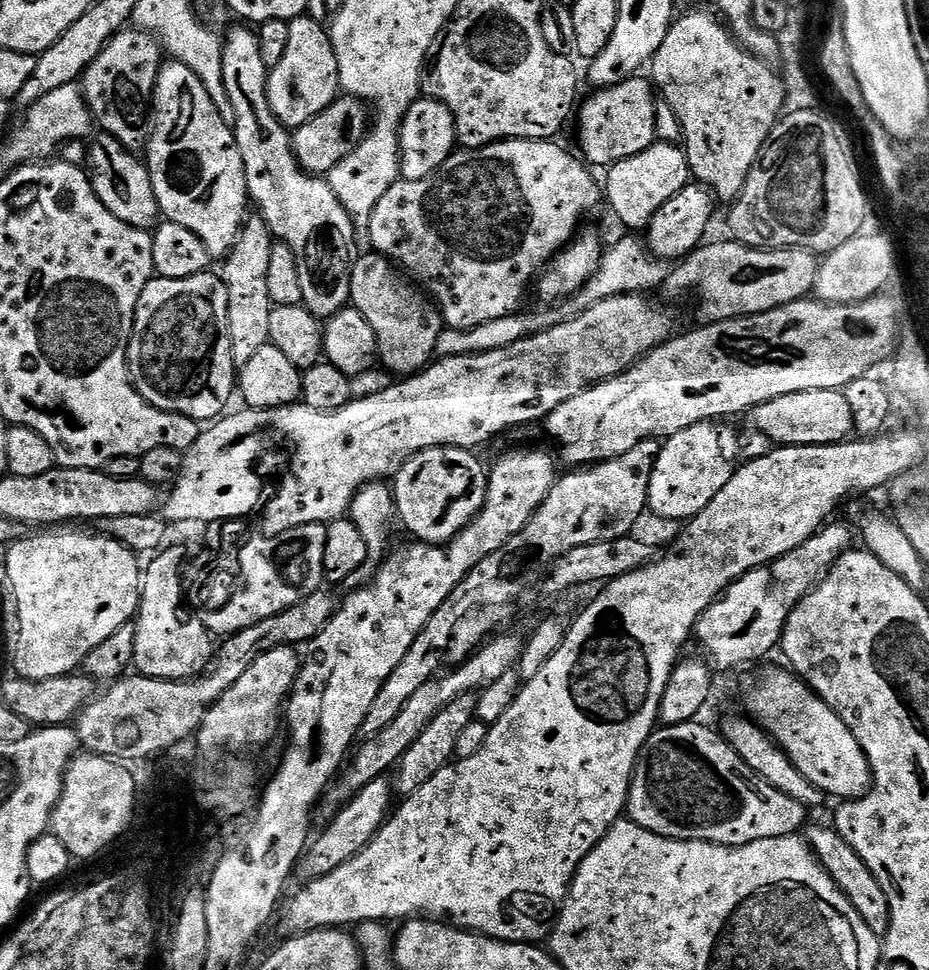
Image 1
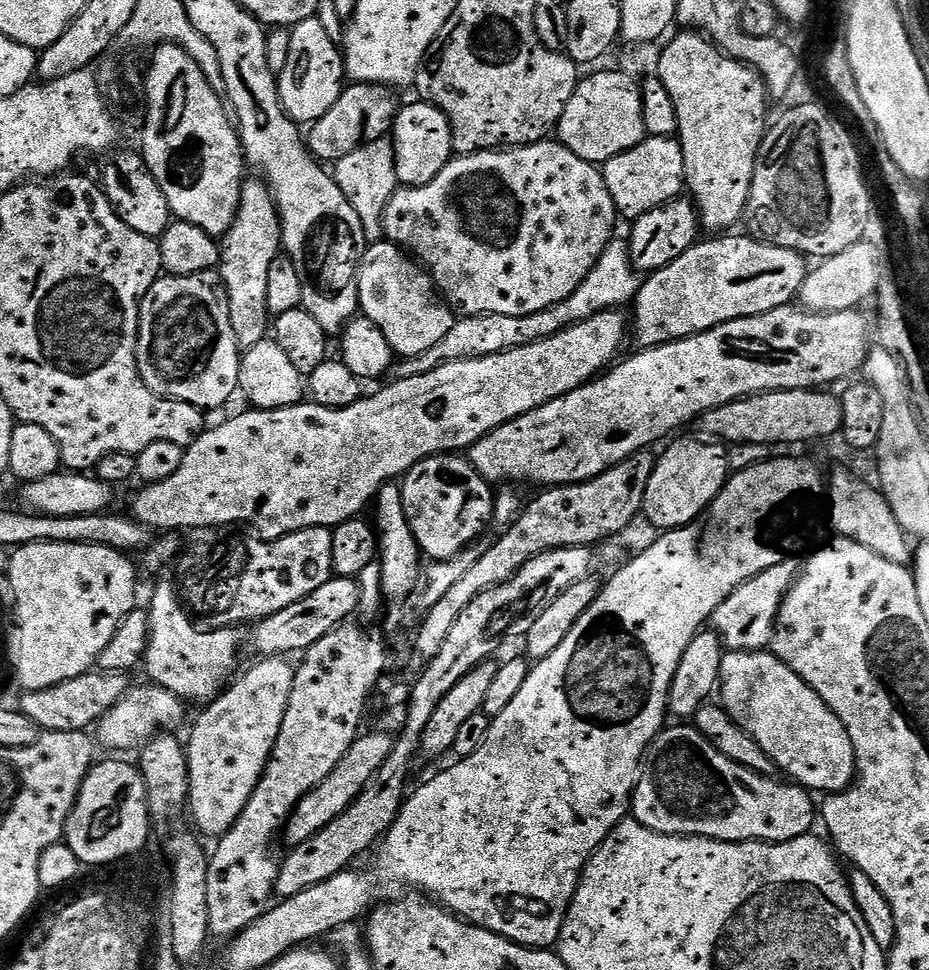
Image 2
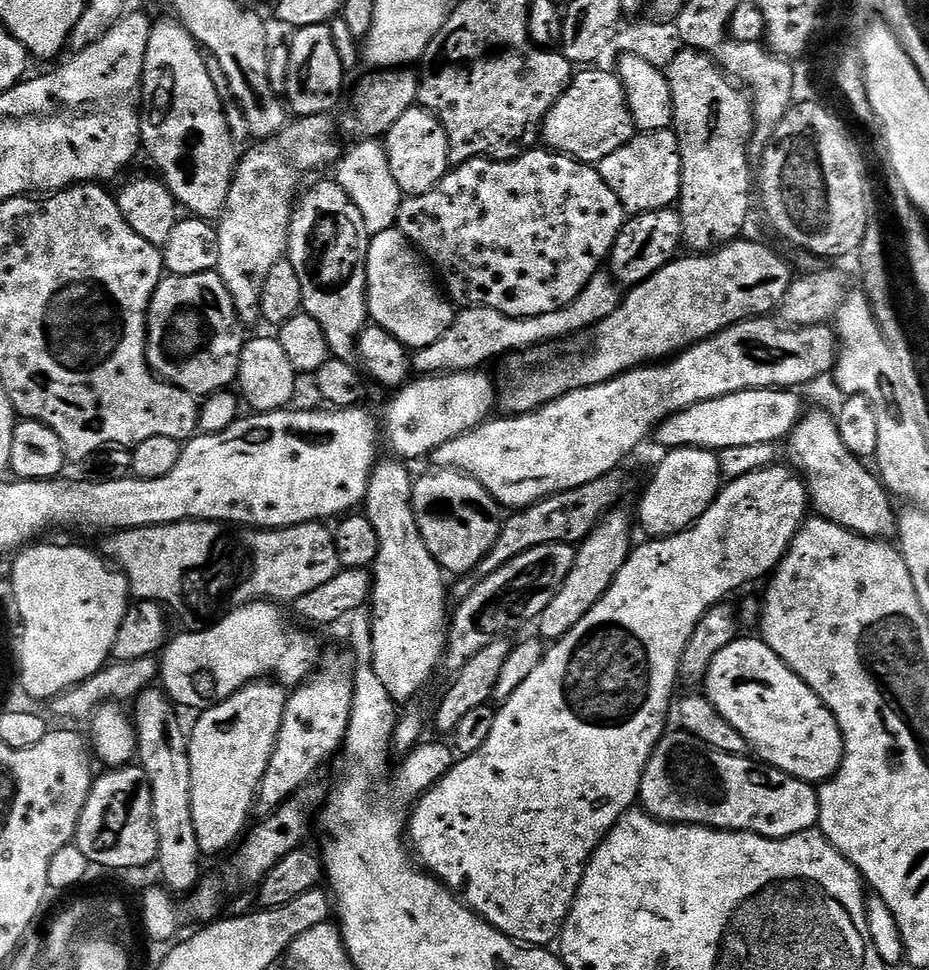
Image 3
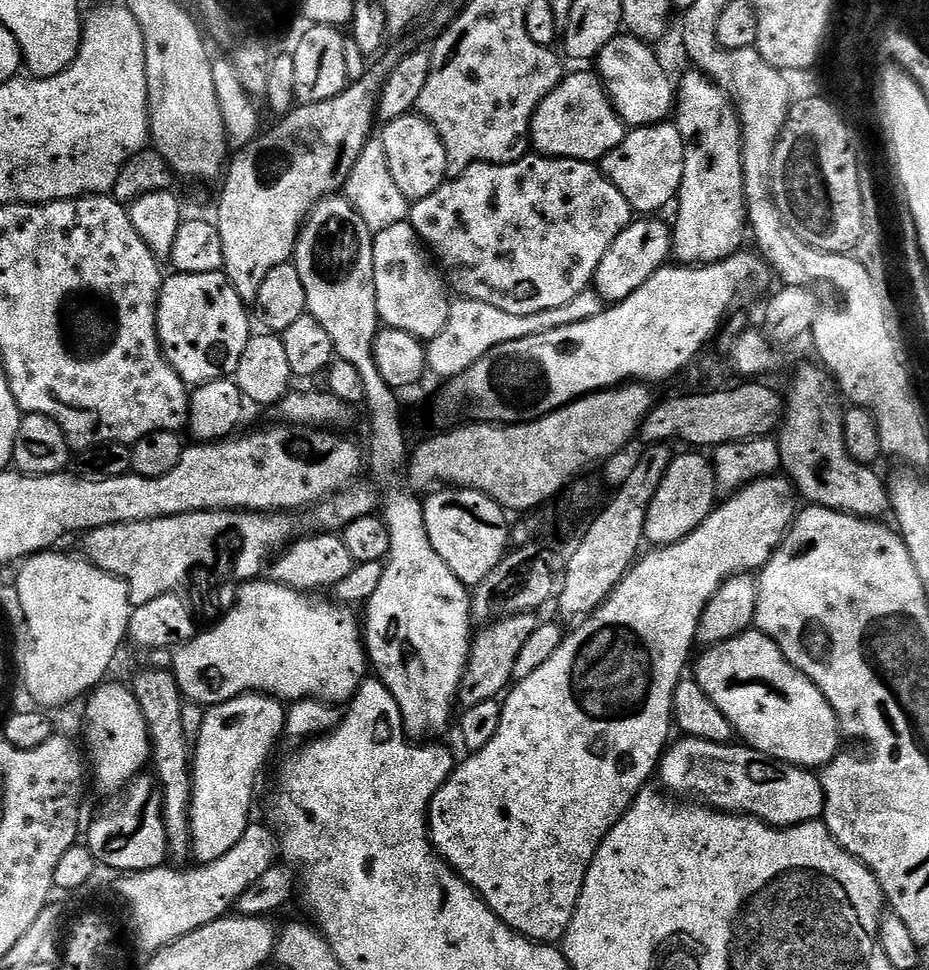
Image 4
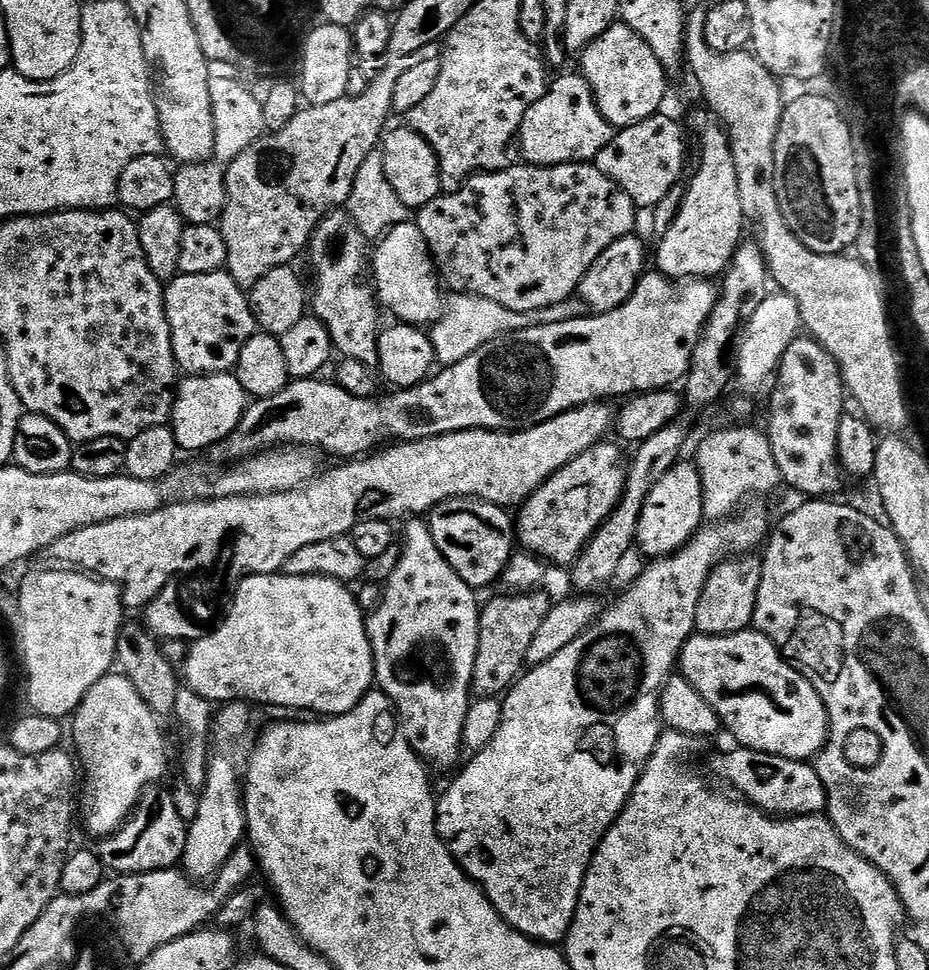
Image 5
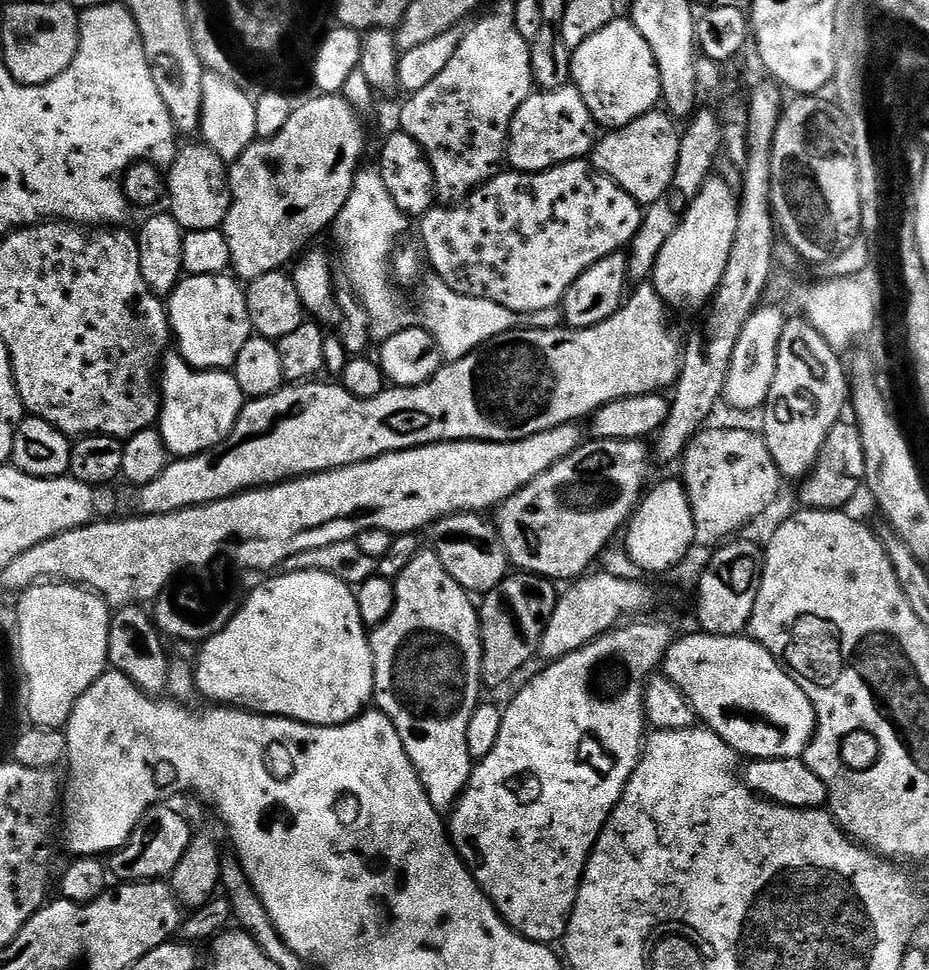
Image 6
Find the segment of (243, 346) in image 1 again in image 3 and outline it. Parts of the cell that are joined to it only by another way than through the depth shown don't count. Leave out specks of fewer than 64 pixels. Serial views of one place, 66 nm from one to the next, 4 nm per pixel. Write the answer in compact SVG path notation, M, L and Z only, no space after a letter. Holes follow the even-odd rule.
M331 115L302 116L284 125L277 136L261 140L248 153L239 157L236 165L236 177L232 179L230 194L226 198L224 211L218 217L218 266L222 282L234 302L236 317L241 325L260 324L260 303L262 302L262 286L266 286L266 274L279 260L285 259L288 250L288 231L292 221L294 201L301 191L300 179L315 168L335 165L342 155L342 148L336 145L332 135L338 128L332 125Z

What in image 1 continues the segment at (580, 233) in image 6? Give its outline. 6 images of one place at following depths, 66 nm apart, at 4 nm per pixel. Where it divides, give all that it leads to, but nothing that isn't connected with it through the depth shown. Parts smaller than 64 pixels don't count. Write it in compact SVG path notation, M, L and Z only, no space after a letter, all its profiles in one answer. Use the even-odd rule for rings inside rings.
M500 140L497 144L491 144L485 148L457 150L434 174L421 180L401 178L394 186L390 186L390 190L386 190L386 194L382 194L382 198L378 198L378 206L374 206L374 214L370 218L370 226L366 233L367 239L372 239L371 247L381 256L387 256L389 260L399 265L409 277L415 278L423 285L427 295L438 305L443 323L447 327L470 330L482 322L490 322L494 318L513 315L523 305L520 303L523 302L528 287L531 284L533 287L534 281L541 275L545 265L557 253L567 248L577 233L581 231L581 229L579 230L580 223L583 222L588 208L596 208L602 204L601 185L599 188L595 178L587 172L589 169L586 167L585 161L580 158L575 160L562 145L556 143L560 142L552 140Z

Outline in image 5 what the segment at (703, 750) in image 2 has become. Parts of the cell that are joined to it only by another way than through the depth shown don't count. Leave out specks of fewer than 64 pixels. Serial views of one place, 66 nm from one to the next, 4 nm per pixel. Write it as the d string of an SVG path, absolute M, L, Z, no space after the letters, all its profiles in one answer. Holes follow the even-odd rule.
M739 746L733 752L724 752L712 760L712 772L725 780L748 803L761 808L777 818L790 816L814 816L828 807L828 791L822 786L815 767L802 760L791 760L758 750Z

